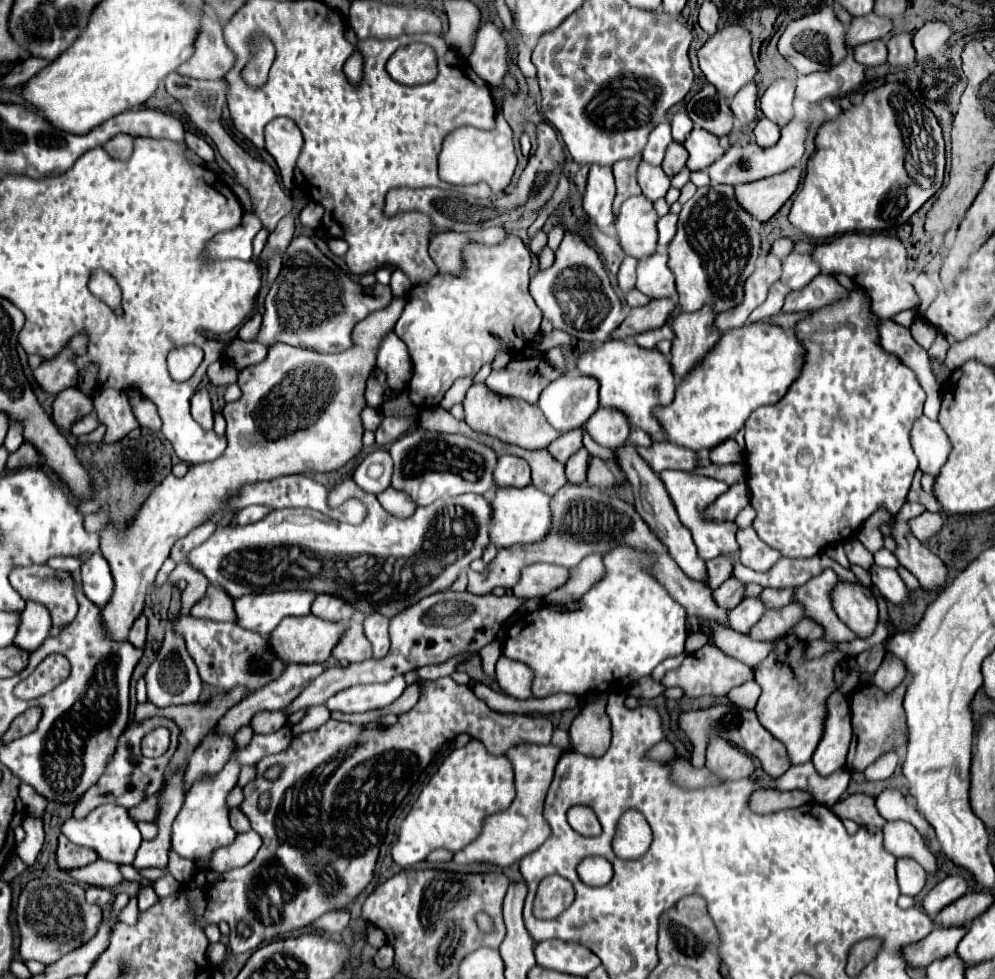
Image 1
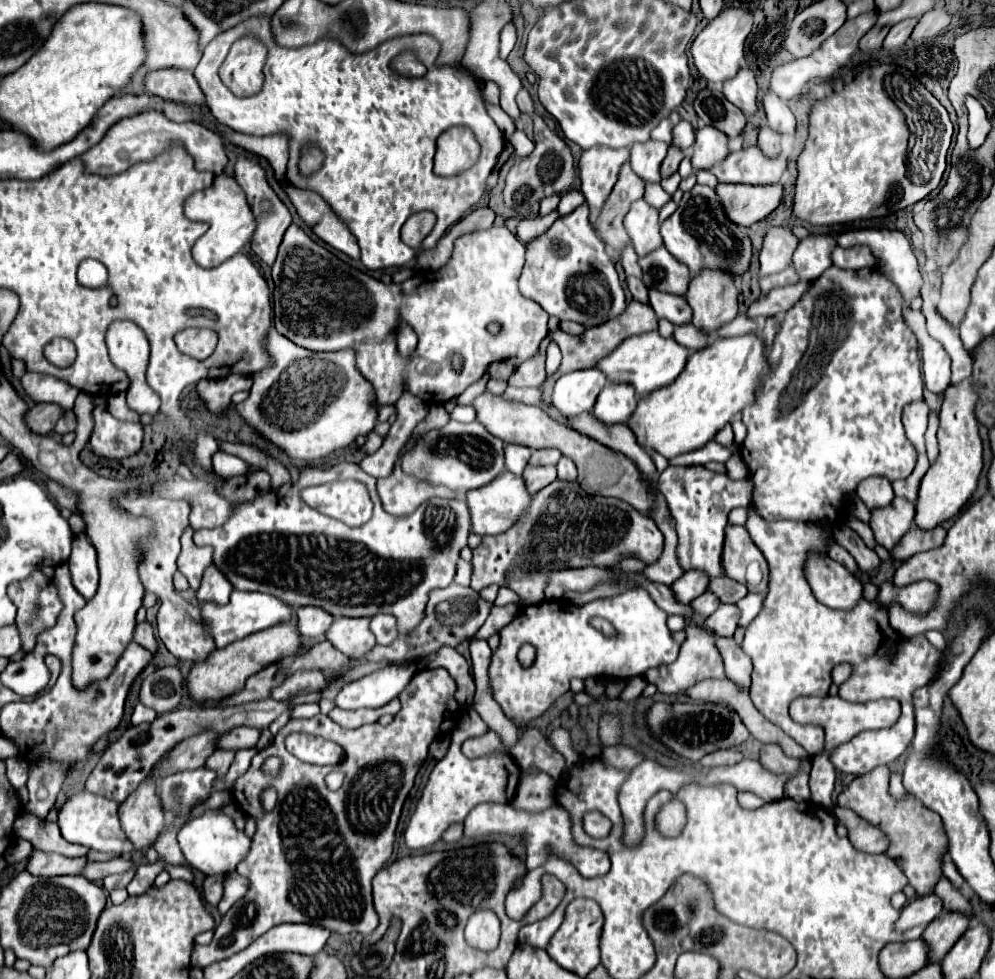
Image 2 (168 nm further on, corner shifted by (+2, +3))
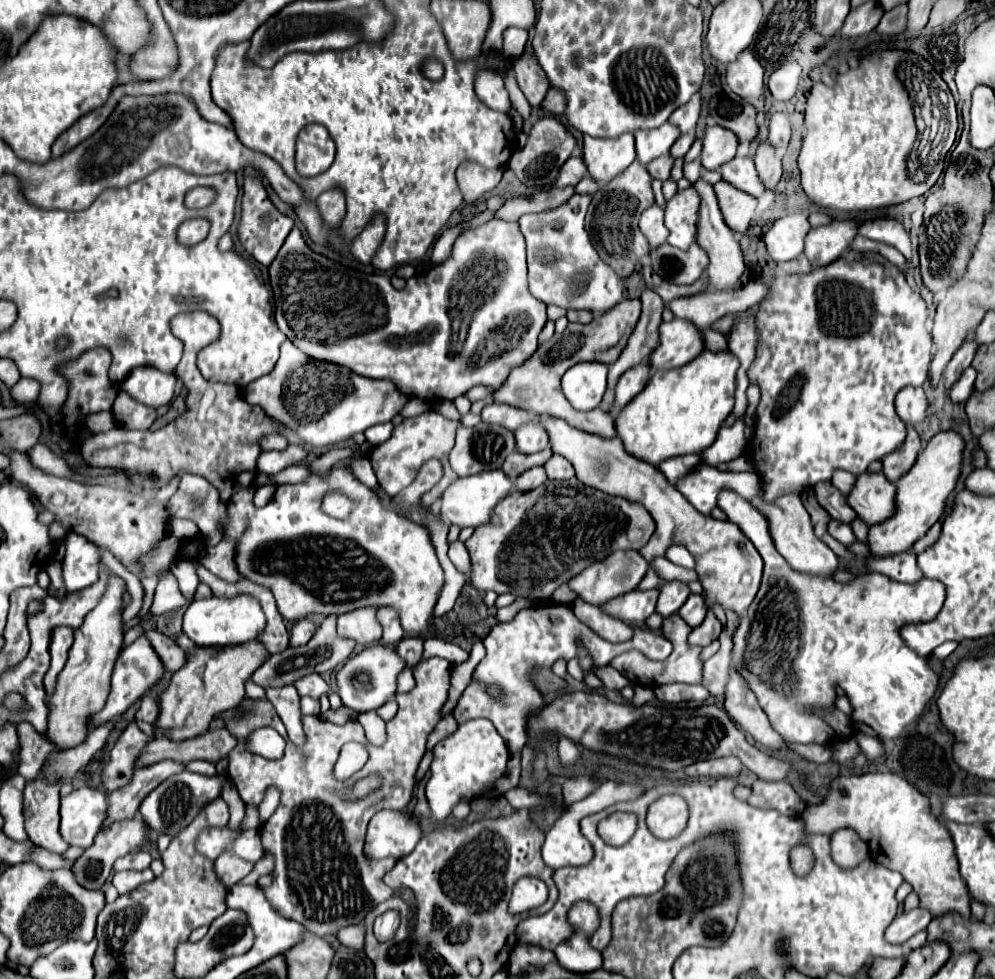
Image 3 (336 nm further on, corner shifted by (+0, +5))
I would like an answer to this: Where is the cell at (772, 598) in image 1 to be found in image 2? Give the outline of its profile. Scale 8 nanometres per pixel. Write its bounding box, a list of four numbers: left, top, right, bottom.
[737,594,765,628]

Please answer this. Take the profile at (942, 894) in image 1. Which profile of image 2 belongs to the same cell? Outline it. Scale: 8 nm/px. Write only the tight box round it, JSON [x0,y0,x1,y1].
[893,896,943,932]

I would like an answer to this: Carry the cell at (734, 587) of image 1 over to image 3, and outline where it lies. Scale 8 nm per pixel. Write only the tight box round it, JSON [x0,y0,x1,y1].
[679,594,707,626]

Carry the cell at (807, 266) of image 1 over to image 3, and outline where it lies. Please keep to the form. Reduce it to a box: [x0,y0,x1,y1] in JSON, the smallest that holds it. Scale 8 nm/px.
[805,220,857,266]

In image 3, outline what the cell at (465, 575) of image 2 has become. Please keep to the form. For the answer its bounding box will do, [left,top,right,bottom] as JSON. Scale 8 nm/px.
[449,542,471,580]

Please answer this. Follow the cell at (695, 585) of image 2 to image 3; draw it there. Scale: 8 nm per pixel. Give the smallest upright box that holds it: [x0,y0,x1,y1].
[657,580,691,618]

